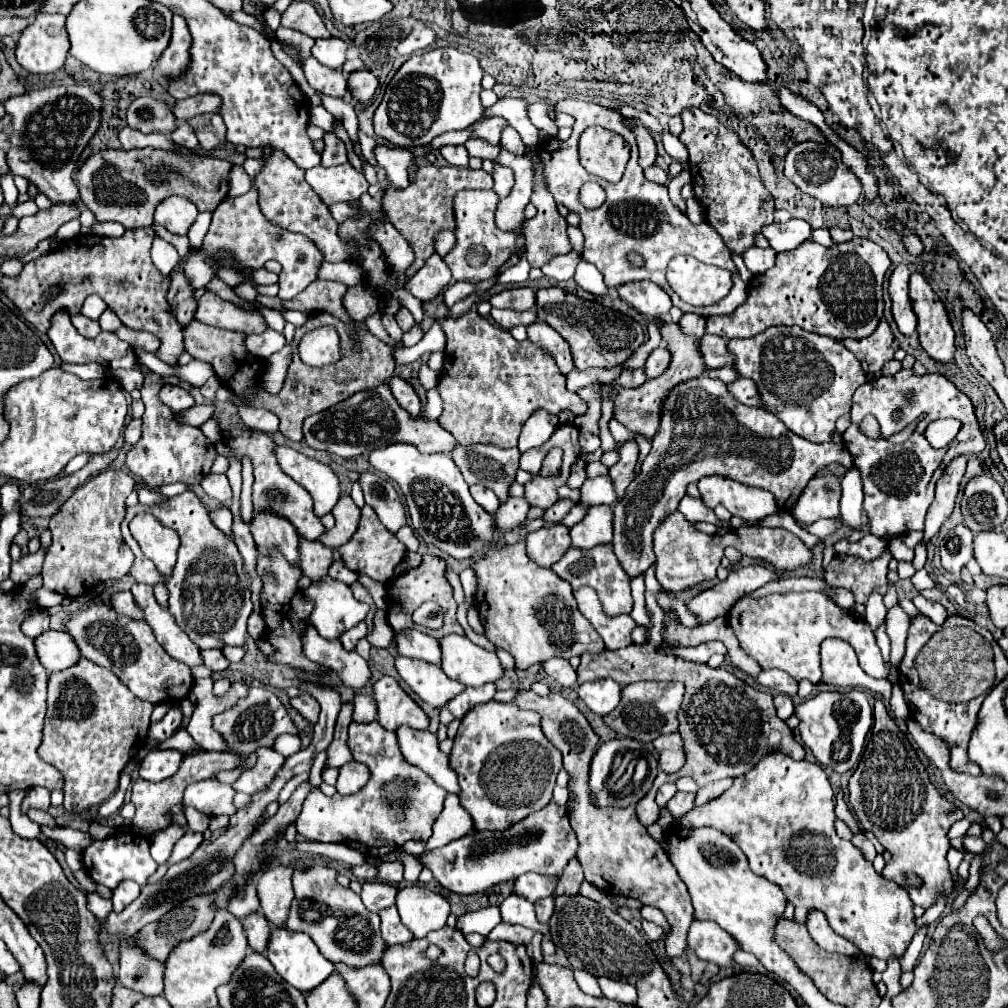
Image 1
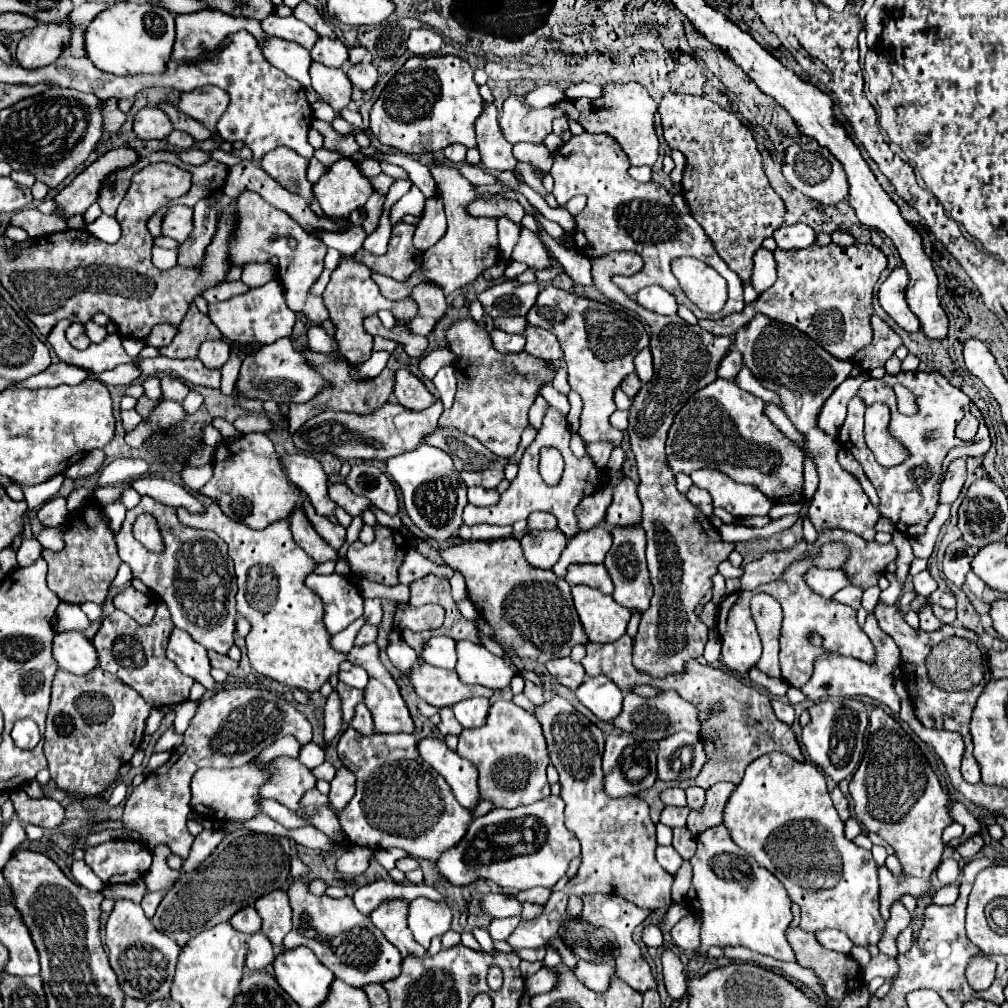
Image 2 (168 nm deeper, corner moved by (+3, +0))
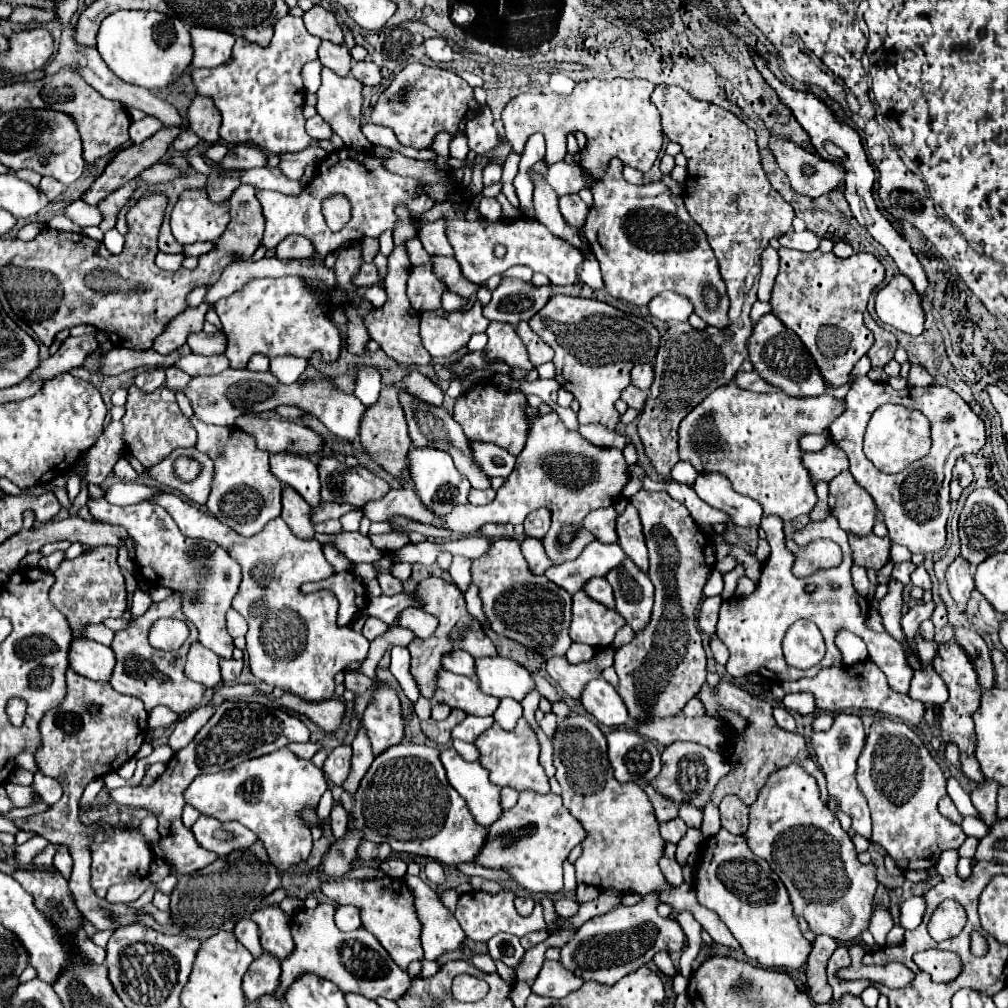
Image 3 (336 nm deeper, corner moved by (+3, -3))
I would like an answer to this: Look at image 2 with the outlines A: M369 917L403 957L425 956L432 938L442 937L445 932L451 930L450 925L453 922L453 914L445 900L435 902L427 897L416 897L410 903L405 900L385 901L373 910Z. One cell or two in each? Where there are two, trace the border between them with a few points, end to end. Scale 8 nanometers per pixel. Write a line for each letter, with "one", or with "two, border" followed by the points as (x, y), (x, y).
A: two, border (409, 903), (406, 908), (407, 928), (411, 932), (412, 937), (425, 950)

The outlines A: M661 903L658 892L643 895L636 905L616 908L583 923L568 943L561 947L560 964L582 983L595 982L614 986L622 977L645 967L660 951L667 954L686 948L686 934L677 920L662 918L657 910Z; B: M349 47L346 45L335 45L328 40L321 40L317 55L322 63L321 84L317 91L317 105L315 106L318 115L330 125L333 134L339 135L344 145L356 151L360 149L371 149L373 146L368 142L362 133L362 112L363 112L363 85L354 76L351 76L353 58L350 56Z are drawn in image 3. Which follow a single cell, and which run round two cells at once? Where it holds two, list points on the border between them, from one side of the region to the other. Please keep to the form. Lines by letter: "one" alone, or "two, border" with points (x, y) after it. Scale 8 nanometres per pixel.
A: one
B: two, border (323, 68), (330, 68), (342, 76), (350, 74)

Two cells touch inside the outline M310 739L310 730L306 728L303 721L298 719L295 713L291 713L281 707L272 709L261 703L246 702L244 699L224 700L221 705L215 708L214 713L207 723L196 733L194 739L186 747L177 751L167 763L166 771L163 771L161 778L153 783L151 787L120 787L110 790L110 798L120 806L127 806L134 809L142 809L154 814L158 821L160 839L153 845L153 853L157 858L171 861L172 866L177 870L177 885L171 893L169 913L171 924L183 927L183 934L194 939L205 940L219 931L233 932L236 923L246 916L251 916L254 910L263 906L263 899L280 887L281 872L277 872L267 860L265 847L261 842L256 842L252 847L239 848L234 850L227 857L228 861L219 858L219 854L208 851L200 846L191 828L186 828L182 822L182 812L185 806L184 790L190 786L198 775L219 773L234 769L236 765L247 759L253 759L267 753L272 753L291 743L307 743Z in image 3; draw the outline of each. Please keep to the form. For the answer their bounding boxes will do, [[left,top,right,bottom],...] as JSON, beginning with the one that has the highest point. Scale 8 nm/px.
[[110,699,310,875],[169,842,281,940]]

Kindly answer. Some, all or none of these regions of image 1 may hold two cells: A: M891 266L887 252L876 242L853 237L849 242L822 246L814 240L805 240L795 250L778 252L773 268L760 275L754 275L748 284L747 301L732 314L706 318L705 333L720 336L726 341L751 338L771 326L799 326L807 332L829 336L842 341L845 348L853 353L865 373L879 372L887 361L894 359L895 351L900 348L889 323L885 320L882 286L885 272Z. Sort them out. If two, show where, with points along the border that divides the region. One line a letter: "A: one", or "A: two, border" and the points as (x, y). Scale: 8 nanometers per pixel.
A: two, border (882, 316), (876, 328), (865, 337), (841, 340)

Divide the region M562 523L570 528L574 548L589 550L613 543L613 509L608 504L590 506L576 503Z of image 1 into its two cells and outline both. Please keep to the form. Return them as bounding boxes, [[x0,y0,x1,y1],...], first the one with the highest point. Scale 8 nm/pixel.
[[562,503,590,529],[570,504,613,550]]

